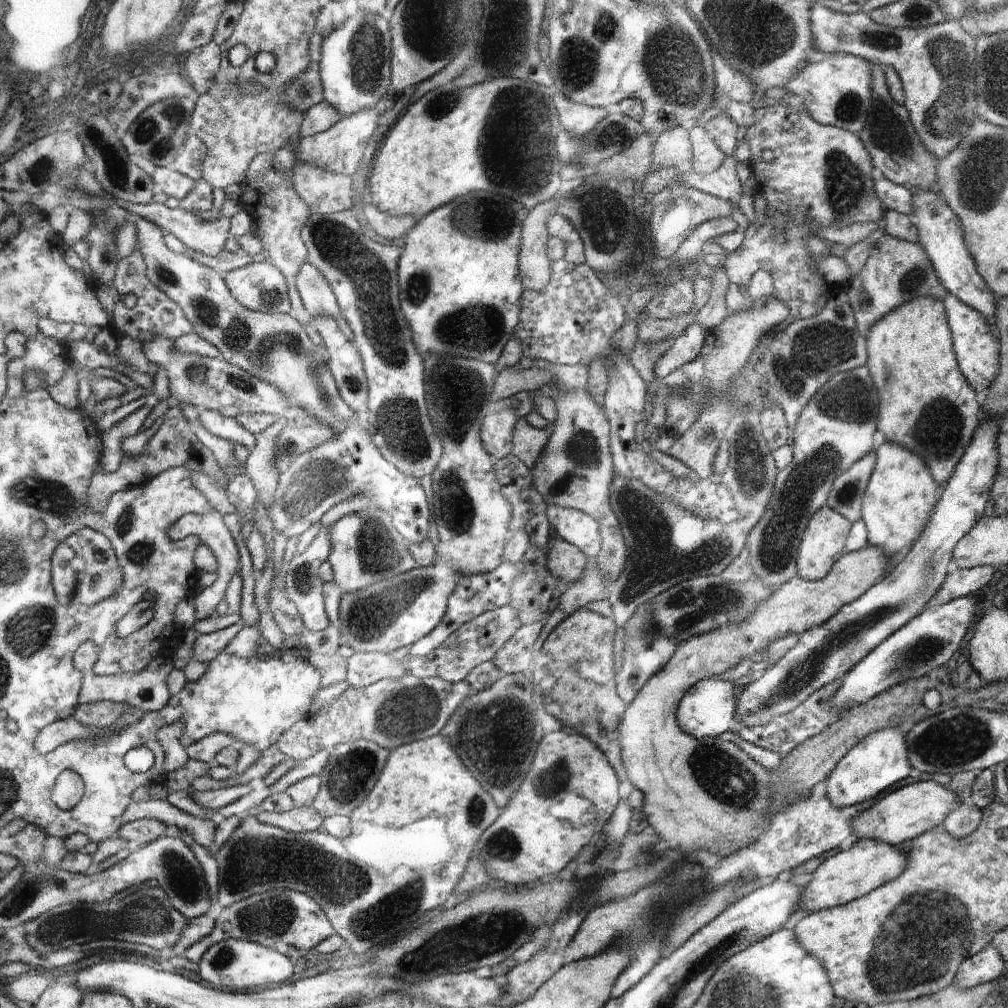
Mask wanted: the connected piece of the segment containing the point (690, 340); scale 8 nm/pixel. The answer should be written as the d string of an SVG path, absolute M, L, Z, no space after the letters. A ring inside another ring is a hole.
M692 323L674 339L672 346L655 362L655 375L658 380L674 372L683 364L700 356L707 332L700 323Z

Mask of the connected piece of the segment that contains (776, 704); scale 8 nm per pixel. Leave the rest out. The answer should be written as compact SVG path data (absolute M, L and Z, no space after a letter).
M989 417L977 428L972 442L942 492L941 502L934 507L933 518L926 524L921 538L893 571L854 602L845 604L828 622L800 634L794 648L760 678L747 684L738 699L736 712L746 726L765 725L777 716L793 711L813 692L820 691L847 674L871 650L927 608L929 600L944 586L946 568L950 564L954 546L985 514L998 468L998 431L999 419Z

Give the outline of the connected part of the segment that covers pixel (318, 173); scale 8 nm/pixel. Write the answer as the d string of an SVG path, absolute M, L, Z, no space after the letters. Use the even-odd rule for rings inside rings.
M309 162L296 164L293 183L312 215L332 215L352 208L352 177L330 172Z

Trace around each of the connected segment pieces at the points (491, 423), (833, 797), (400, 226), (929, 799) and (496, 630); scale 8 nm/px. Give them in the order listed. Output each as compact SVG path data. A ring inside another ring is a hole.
M496 414L486 418L486 428L482 428L482 440L486 440L486 448L490 448L490 456L504 458L512 450L512 414Z
M888 727L866 735L856 747L848 751L835 770L826 779L828 800L837 807L860 804L864 800L876 798L892 784L908 777L912 768L908 759L905 732L900 727Z
M370 204L364 208L363 218L365 225L370 224L370 228L372 228L369 231L374 235L376 234L376 236L380 236L380 240L384 240L384 238L398 240L398 238L405 236L410 228L413 229L416 226L416 220L414 220L413 216L394 218L389 214L378 212Z
M917 781L876 800L870 808L852 819L851 827L858 839L872 839L896 846L944 824L945 818L959 804L962 804L961 797L950 787L934 781Z
M502 606L502 608L496 608L492 612L484 612L478 618L470 619L470 622L462 624L428 656L424 656L424 658L406 656L402 660L402 666L406 668L406 672L410 672L418 678L438 676L438 678L451 683L464 681L468 678L469 672L473 671L473 668L486 661L492 661L494 654L514 636L514 632L520 626L516 610L518 609L513 606Z

